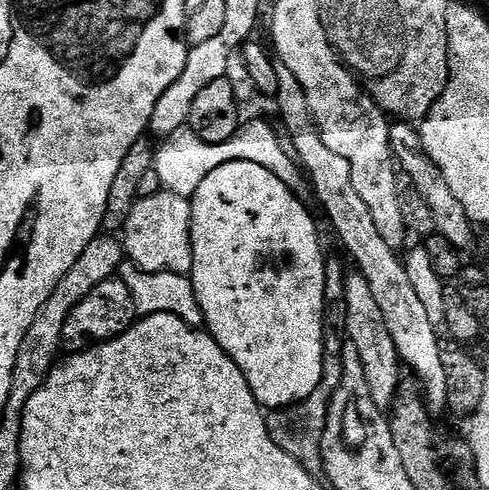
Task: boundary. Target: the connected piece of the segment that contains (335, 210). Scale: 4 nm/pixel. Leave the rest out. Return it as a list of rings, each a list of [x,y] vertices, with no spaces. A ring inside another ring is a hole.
[[[278,63],[276,79],[280,79],[276,104],[288,141],[290,136],[289,144],[292,146],[293,156],[304,170],[308,185],[310,181],[315,195],[326,208],[335,233],[354,260],[353,268],[362,273],[364,279],[368,279],[368,288],[371,289],[380,312],[384,314],[384,323],[392,334],[392,343],[396,343],[398,358],[409,372],[411,369],[415,373],[411,374],[421,385],[431,413],[441,414],[440,411],[446,409],[448,399],[448,378],[444,375],[444,362],[440,360],[443,342],[438,341],[439,330],[428,319],[427,311],[408,279],[406,262],[400,256],[399,250],[384,243],[364,199],[360,199],[356,186],[352,184],[352,167],[348,159],[343,159],[337,151],[329,149],[328,143],[324,143],[324,135],[320,135],[318,124],[312,115],[312,107],[308,107],[308,95],[304,95],[304,87],[300,87],[296,75],[292,75],[288,67]]]

